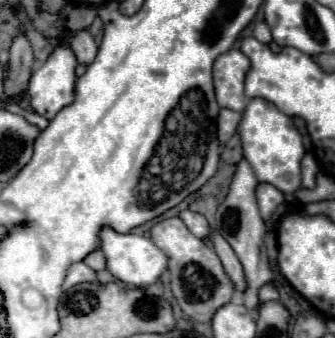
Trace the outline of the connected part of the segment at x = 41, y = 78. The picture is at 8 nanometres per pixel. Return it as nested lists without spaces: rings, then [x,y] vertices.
[[[55,46],[43,66],[39,66],[29,82],[29,102],[37,114],[53,118],[61,108],[73,102],[77,58],[69,46]]]

